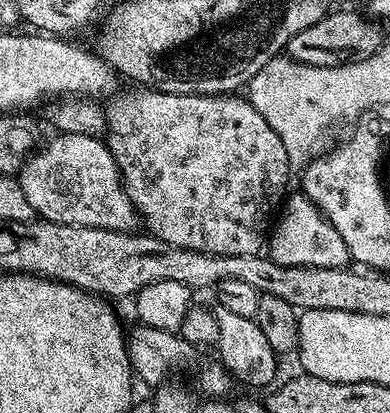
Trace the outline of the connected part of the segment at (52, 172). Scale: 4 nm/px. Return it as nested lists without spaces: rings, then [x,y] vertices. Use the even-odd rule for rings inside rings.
[[[60,133],[46,145],[37,148],[18,174],[21,189],[36,215],[63,225],[113,229],[118,233],[136,229],[137,211],[120,180],[120,168],[100,137]]]

